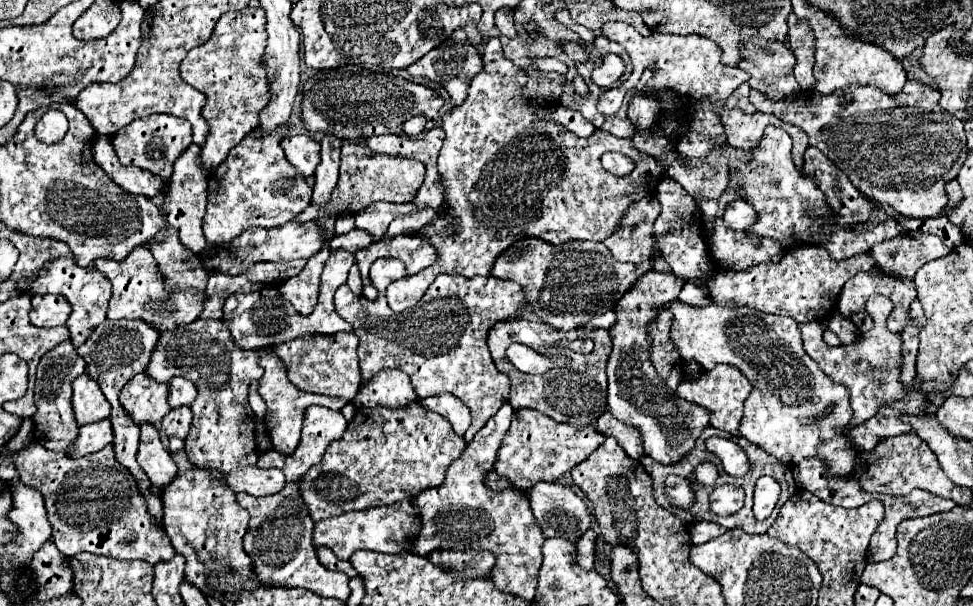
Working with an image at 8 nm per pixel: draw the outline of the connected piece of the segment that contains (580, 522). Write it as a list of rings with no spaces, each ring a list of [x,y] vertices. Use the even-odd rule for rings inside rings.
[[[541,481],[533,489],[529,489],[529,501],[531,501],[531,511],[537,519],[537,525],[541,527],[541,533],[547,539],[561,537],[575,543],[591,525],[591,515],[587,511],[585,501],[579,495],[575,495],[567,485]]]

